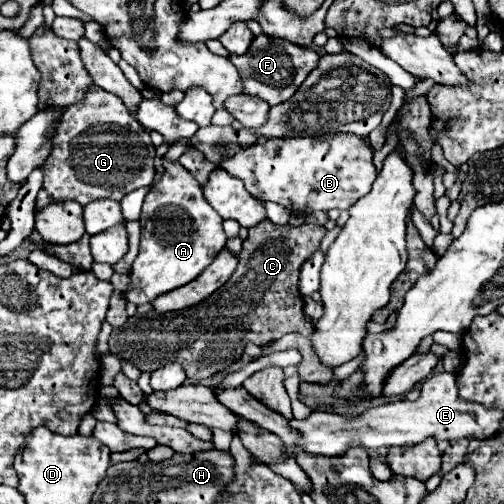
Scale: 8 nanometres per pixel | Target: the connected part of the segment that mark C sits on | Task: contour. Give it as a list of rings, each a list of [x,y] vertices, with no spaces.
[[[263,220],[261,224],[249,228],[249,236],[243,242],[243,250],[239,254],[239,266],[233,276],[205,302],[177,310],[167,314],[137,313],[129,317],[124,328],[119,328],[109,338],[109,352],[123,362],[131,362],[141,372],[153,372],[165,364],[181,364],[189,382],[199,382],[209,378],[221,370],[225,370],[235,358],[241,356],[245,342],[255,342],[265,346],[273,340],[279,340],[287,332],[299,332],[303,336],[313,334],[313,326],[303,318],[303,296],[299,292],[299,272],[301,266],[309,260],[309,256],[319,248],[321,238],[325,236],[325,226],[303,224],[293,228],[291,224],[273,224],[271,220]]]

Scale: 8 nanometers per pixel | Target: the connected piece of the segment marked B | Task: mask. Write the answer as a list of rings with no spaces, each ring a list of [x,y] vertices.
[[[297,136],[293,140],[257,140],[251,148],[241,148],[235,156],[221,160],[231,176],[243,180],[245,188],[257,200],[273,200],[289,212],[309,214],[315,210],[347,210],[365,196],[377,170],[373,164],[373,148],[359,136]]]

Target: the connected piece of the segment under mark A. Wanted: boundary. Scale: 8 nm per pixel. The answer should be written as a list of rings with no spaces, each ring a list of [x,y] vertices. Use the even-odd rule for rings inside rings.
[[[163,160],[163,176],[145,196],[139,224],[141,246],[131,268],[133,286],[125,292],[125,298],[137,306],[153,302],[157,296],[195,280],[227,242],[223,218],[207,204],[193,174],[171,160]]]

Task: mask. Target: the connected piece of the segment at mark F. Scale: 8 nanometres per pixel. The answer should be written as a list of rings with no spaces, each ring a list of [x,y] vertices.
[[[261,34],[261,36],[255,36],[253,44],[249,46],[249,52],[241,56],[231,54],[229,60],[235,64],[235,68],[243,78],[243,92],[251,96],[259,96],[269,106],[275,106],[289,100],[295,94],[295,90],[305,80],[305,76],[317,66],[319,54],[311,48],[303,48],[281,38]]]

